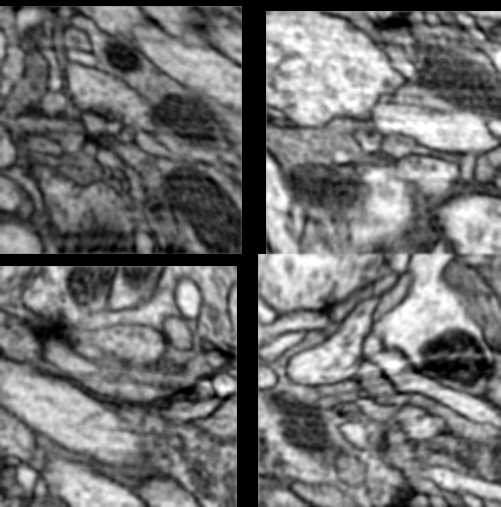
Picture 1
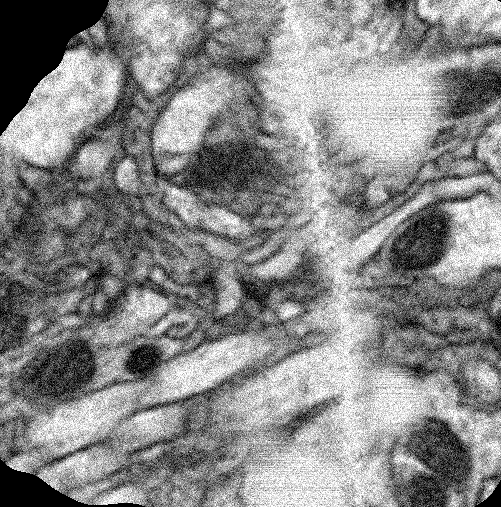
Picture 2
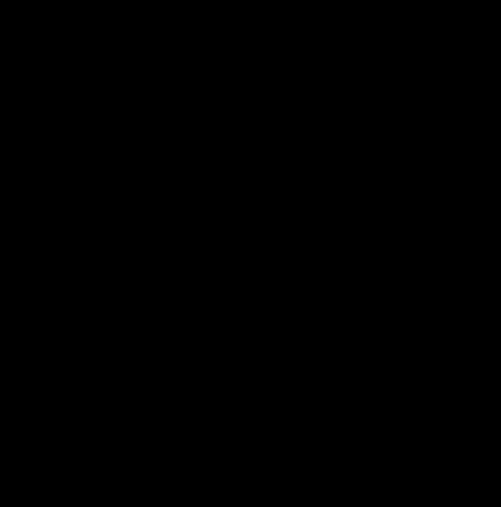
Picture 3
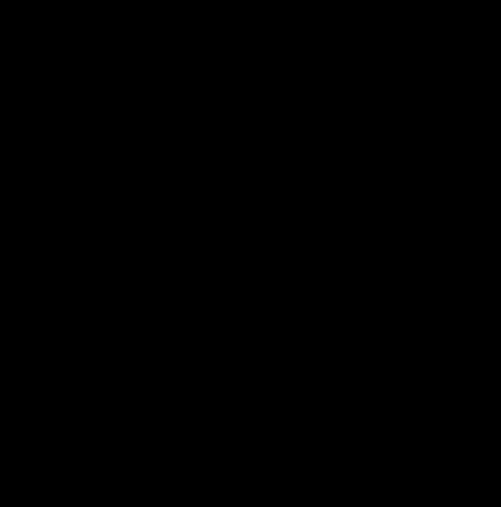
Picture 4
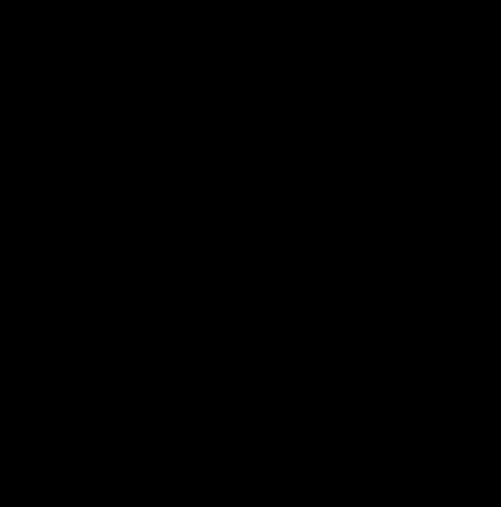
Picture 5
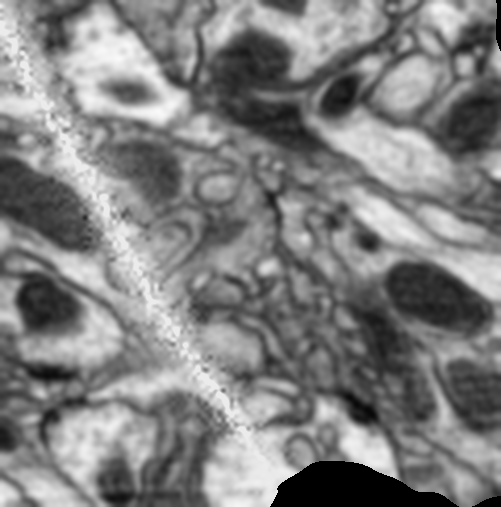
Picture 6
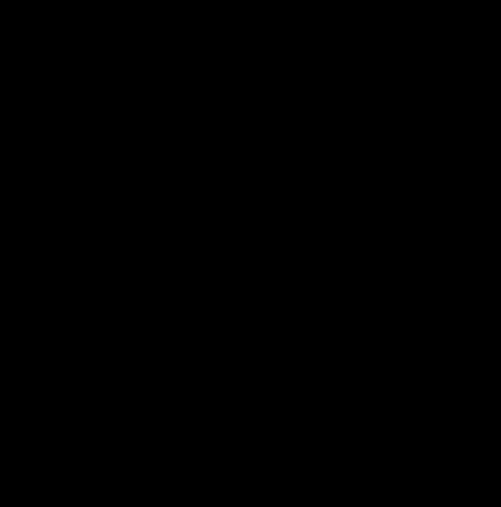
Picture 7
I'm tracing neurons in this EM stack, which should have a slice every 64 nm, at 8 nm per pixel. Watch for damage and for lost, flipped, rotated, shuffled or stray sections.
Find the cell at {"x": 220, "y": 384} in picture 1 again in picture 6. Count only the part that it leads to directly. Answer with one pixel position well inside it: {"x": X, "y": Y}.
{"x": 428, "y": 40}

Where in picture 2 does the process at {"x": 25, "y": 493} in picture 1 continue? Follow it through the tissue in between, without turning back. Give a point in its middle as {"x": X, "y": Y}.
{"x": 291, "y": 307}

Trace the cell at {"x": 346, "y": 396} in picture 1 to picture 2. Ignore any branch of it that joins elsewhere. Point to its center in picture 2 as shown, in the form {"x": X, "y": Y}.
{"x": 464, "y": 147}

